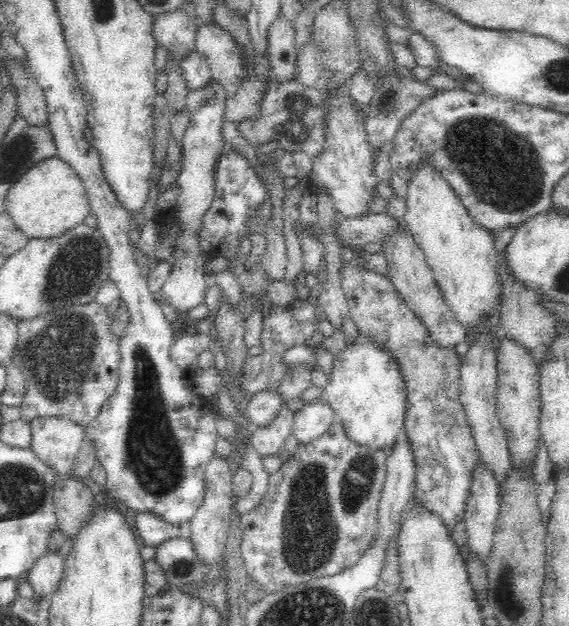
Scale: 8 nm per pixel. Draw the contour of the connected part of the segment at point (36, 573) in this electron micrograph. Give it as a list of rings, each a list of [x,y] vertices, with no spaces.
[[[58,550],[46,551],[36,560],[36,564],[27,574],[35,594],[43,598],[49,598],[51,592],[56,588],[67,556],[62,556]]]

